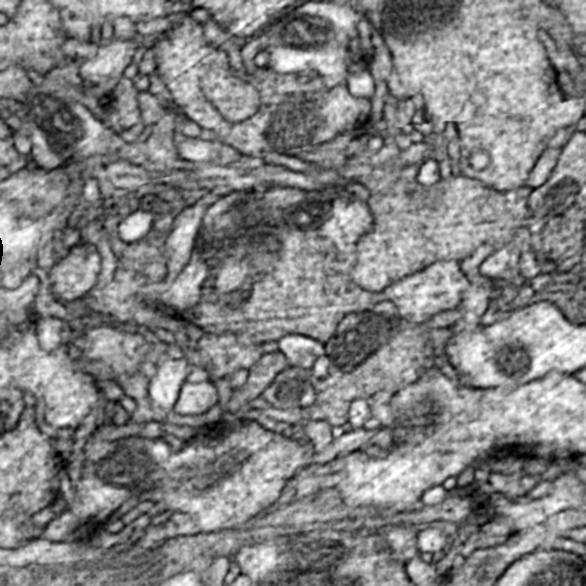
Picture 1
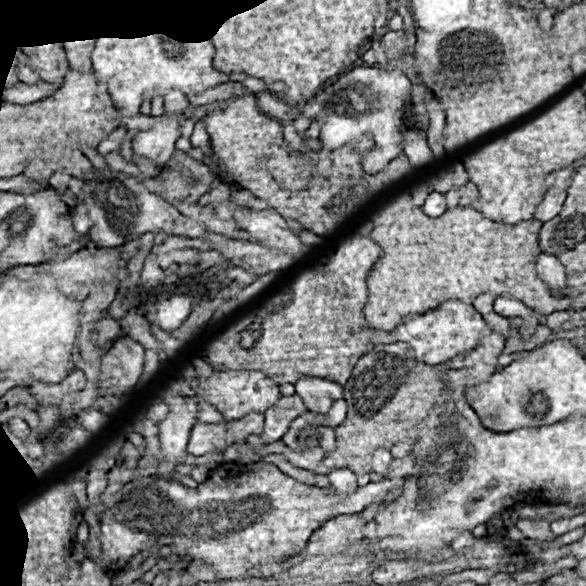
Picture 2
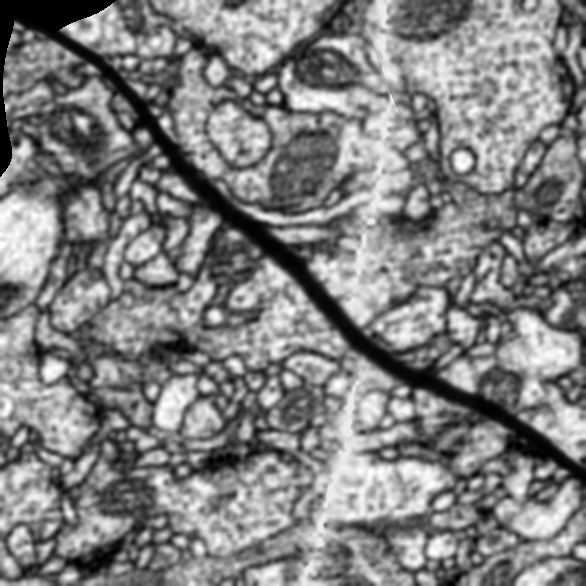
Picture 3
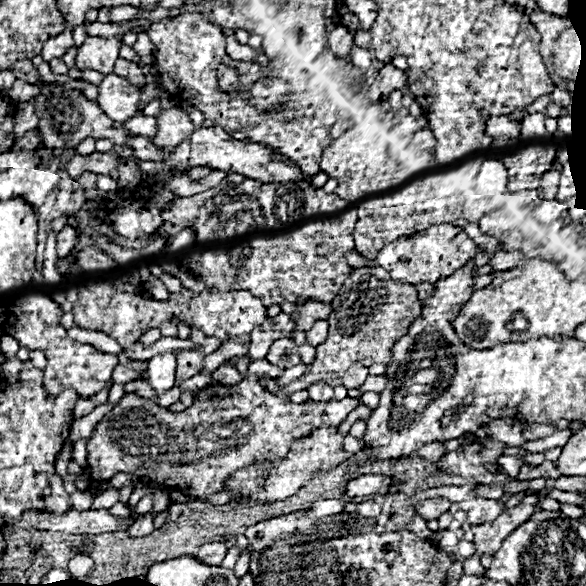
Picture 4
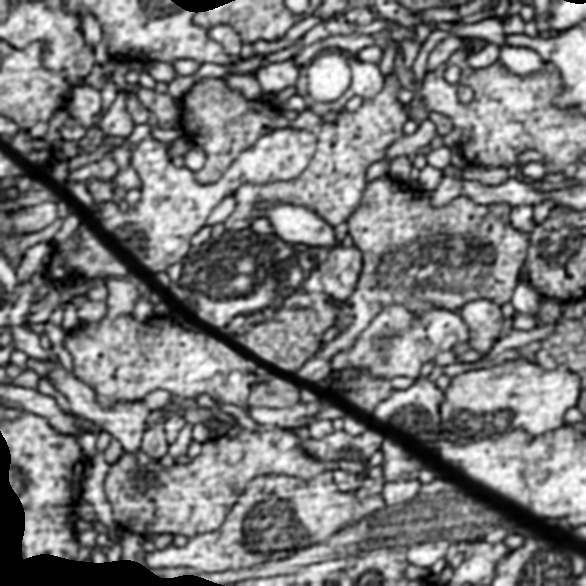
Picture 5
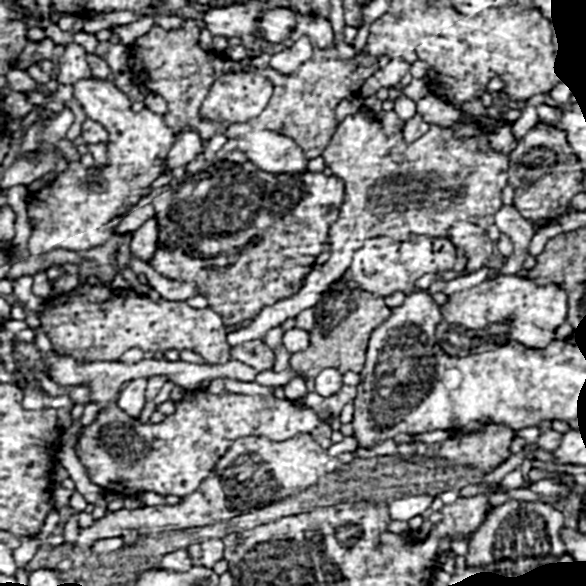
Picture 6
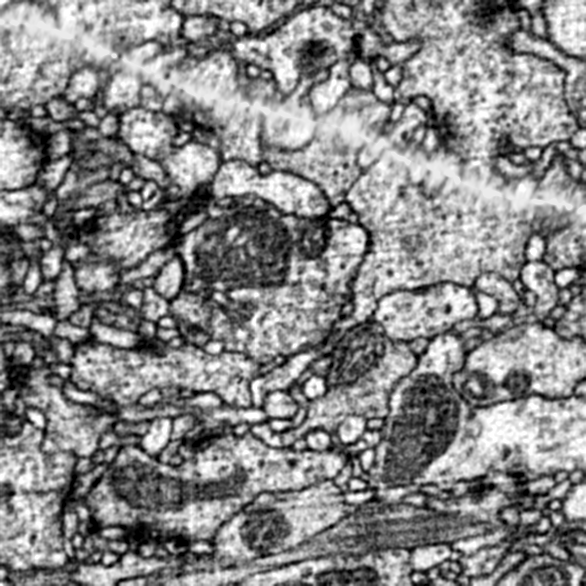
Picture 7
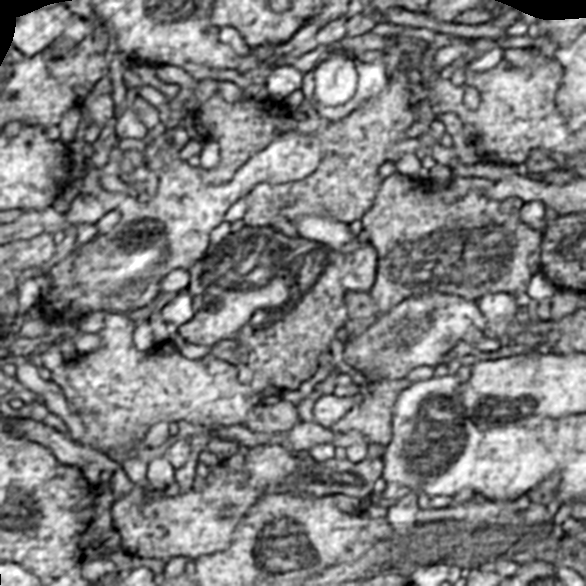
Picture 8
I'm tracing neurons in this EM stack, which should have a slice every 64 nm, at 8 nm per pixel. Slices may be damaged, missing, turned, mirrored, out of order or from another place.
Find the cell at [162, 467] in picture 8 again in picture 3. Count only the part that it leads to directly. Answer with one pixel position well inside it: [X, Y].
[179, 393]

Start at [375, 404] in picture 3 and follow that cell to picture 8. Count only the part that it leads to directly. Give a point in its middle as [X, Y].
[356, 453]

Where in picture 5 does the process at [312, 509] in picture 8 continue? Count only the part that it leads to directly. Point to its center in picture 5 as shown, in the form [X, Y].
[275, 516]

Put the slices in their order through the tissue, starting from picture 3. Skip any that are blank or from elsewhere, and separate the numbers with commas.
3, 1, 2, 4, 7, 6, 5, 8

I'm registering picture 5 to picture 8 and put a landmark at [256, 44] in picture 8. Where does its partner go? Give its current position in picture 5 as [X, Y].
[249, 40]

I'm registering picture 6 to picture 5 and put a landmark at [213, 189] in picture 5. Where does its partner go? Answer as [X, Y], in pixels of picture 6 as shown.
[173, 134]

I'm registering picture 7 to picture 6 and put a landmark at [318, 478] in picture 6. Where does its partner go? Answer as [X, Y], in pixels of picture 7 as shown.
[336, 527]

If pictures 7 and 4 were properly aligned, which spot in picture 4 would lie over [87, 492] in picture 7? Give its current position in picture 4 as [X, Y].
[89, 438]

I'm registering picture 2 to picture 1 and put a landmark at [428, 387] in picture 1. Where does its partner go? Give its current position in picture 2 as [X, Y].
[451, 432]

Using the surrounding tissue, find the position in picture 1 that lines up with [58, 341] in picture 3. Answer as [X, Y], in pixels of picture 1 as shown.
[56, 311]

